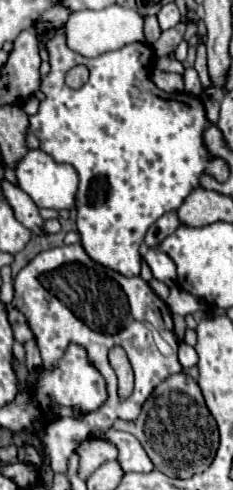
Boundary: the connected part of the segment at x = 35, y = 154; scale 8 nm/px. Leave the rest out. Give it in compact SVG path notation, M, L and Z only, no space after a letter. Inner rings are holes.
M30 149L26 153L26 157L18 163L16 177L18 177L18 187L22 191L26 191L38 207L48 207L48 209L56 209L56 211L76 207L78 175L72 165L56 163L48 153L40 151L40 149Z

